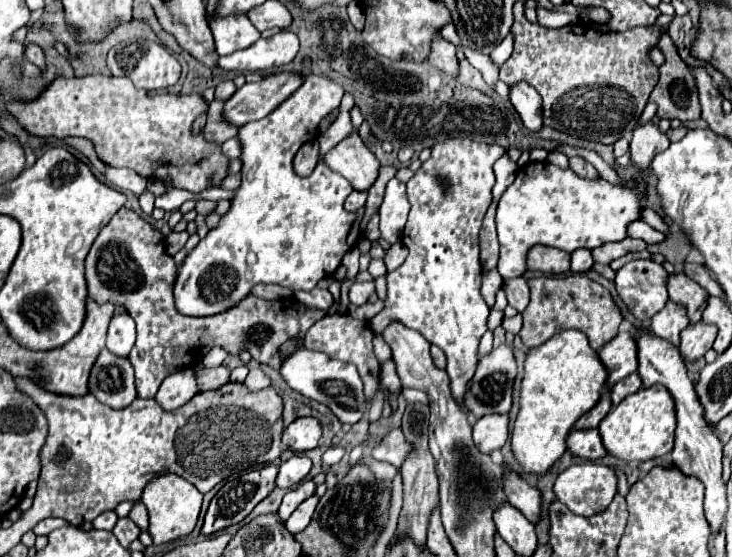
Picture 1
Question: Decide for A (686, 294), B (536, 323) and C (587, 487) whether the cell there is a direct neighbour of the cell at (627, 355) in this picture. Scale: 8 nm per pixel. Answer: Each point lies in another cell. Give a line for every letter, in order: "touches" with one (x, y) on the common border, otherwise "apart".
A: apart
B: touches (608, 342)
C: apart

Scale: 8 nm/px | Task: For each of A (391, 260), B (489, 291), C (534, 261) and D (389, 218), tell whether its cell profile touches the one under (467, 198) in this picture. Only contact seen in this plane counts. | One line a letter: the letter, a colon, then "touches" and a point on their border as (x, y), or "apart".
A: touches (405, 260)
B: touches (480, 292)
C: apart
D: touches (408, 211)

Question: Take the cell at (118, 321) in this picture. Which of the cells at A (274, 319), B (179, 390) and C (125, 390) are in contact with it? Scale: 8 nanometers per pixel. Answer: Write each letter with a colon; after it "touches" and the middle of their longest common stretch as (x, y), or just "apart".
A: touches (135, 332)
B: apart
C: touches (115, 354)

